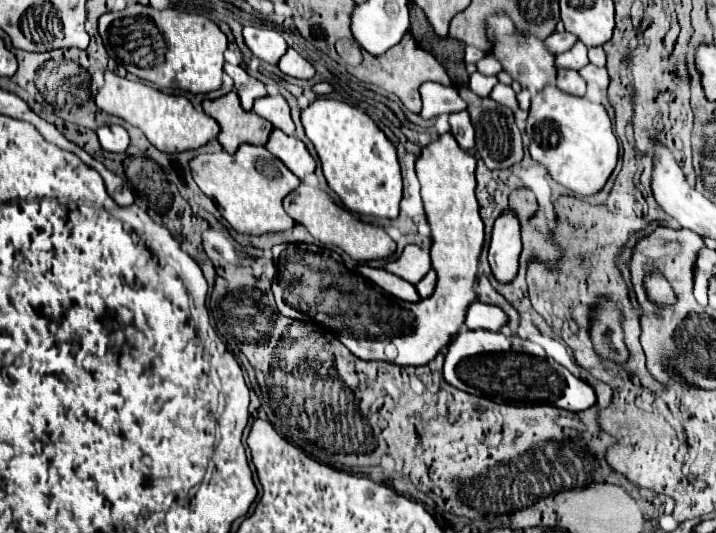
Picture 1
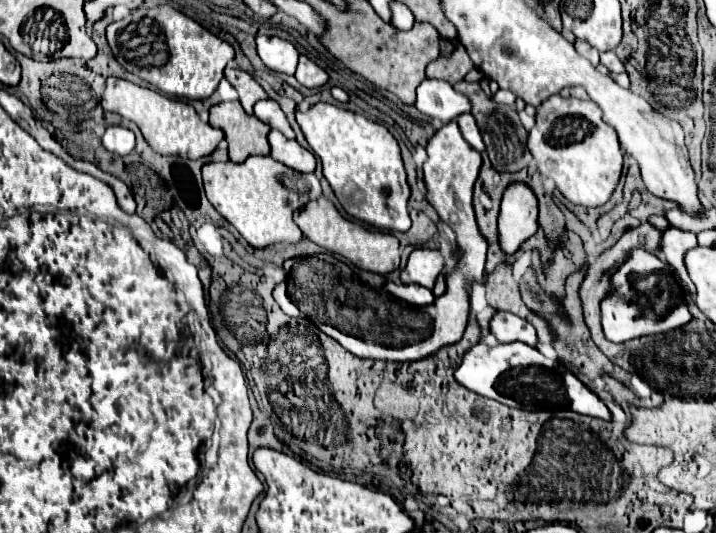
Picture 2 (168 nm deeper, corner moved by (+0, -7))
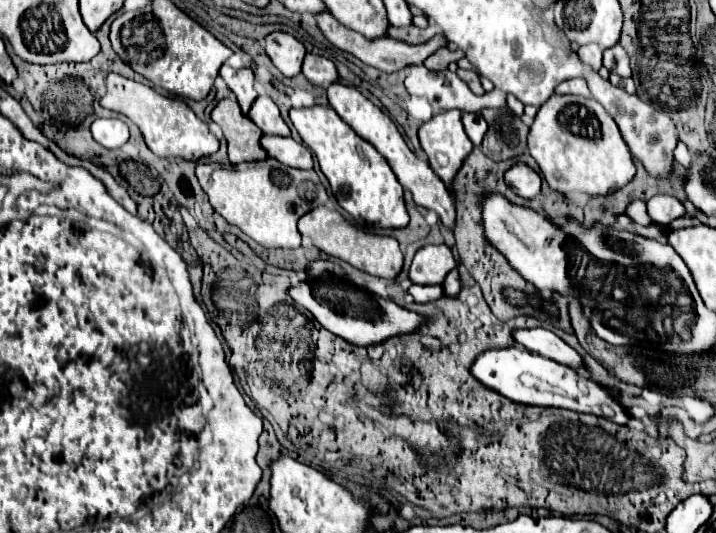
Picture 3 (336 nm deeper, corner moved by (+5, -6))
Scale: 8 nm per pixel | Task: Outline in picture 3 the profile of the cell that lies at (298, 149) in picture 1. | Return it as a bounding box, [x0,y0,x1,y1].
[260,135,312,169]

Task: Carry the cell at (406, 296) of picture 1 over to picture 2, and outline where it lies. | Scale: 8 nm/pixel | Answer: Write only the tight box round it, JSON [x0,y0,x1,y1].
[387,282,435,306]

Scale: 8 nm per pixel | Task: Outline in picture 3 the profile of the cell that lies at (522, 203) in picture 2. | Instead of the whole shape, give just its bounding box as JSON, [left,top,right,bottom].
[504,163,540,199]

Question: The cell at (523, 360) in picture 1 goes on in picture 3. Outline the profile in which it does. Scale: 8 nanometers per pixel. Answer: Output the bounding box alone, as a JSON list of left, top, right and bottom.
[470,345,628,425]

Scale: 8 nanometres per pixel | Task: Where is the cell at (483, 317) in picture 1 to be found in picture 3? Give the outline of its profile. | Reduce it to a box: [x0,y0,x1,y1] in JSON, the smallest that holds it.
[512,327,582,369]

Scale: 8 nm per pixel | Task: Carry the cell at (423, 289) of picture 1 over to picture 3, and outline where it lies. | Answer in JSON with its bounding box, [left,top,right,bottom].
[442,269,460,297]

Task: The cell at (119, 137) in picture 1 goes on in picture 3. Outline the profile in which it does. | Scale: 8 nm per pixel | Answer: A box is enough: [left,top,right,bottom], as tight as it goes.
[92,119,128,149]

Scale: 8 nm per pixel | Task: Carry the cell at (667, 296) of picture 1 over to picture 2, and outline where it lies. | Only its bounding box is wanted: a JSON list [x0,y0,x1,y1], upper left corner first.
[601,248,693,343]

